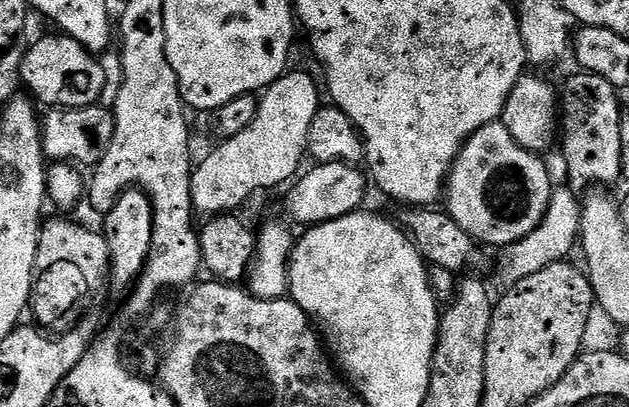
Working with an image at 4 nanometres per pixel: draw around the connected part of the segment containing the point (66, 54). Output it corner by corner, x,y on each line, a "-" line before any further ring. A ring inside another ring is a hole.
63,34
55,35
42,37
32,49
24,52
24,61
20,63
23,87
28,87
27,91
41,105
48,104
44,106
85,108
97,103
104,89
103,63
76,40

